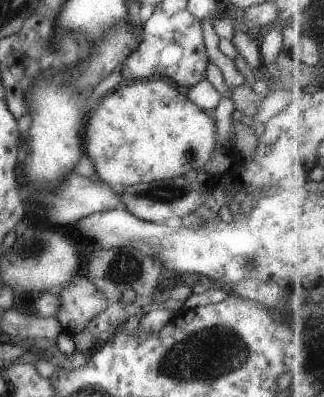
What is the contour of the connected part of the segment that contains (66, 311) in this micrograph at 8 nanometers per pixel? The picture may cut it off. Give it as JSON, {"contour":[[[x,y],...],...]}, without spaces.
{"contour":[[[77,276],[56,291],[59,306],[54,317],[66,333],[79,332],[107,306],[104,294],[83,276]]]}

